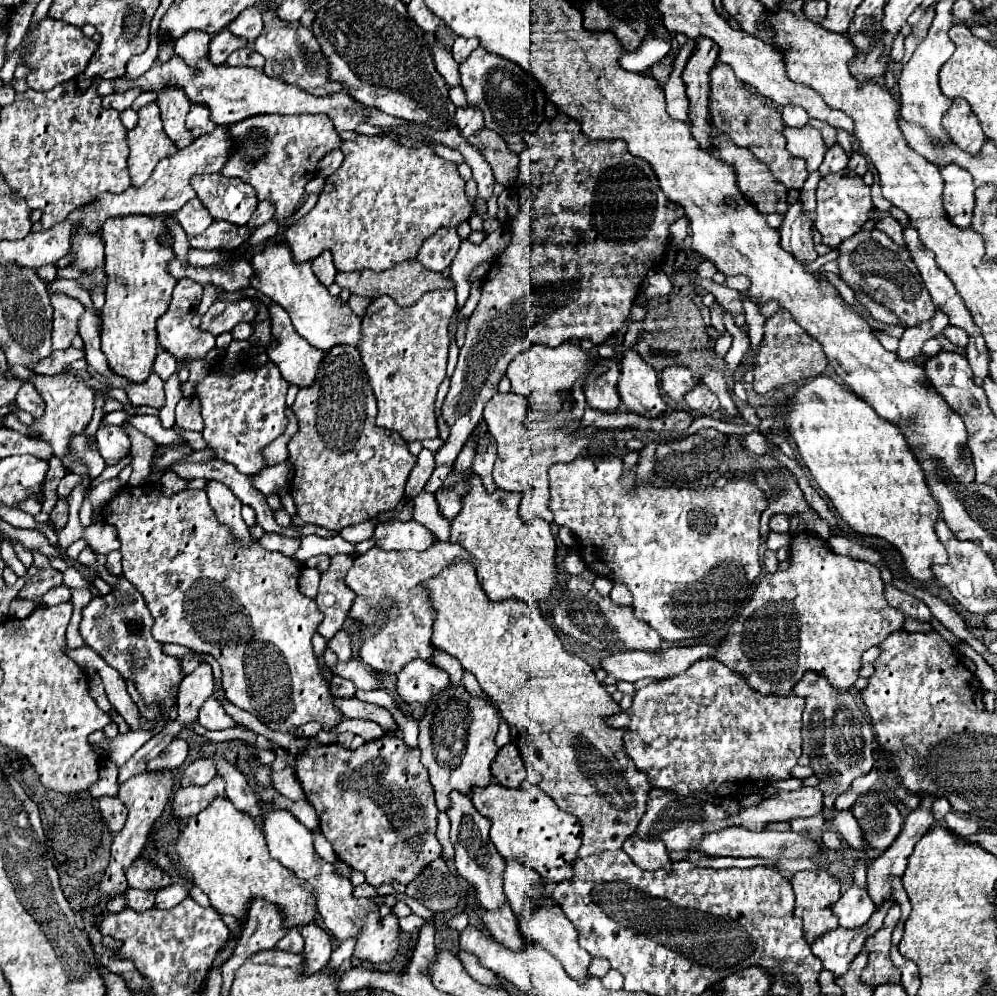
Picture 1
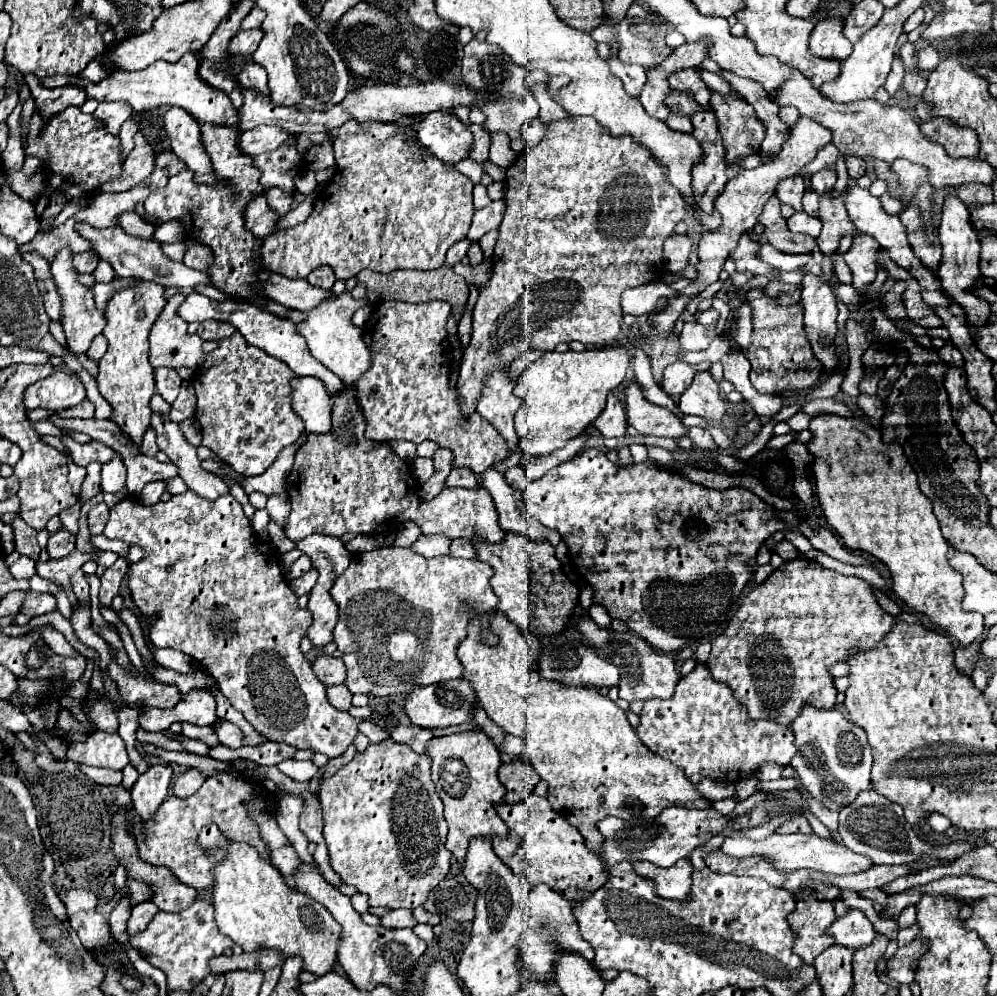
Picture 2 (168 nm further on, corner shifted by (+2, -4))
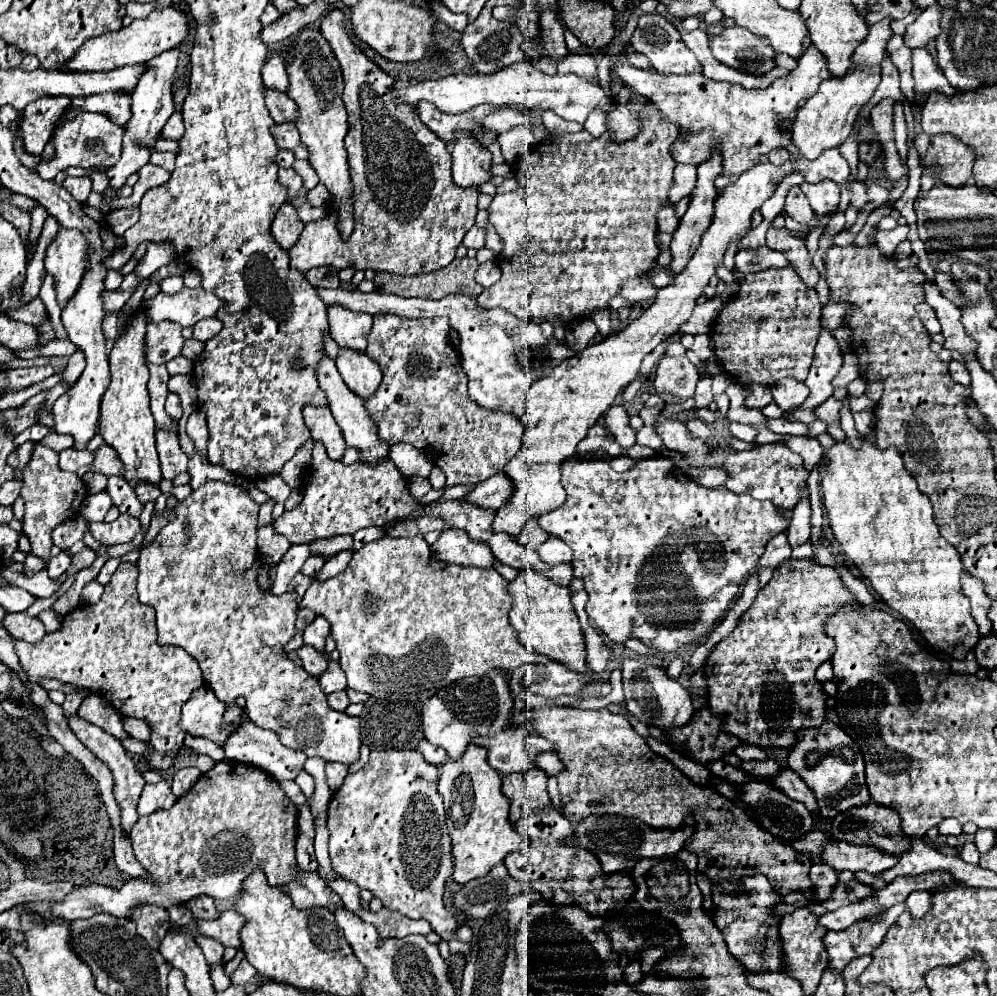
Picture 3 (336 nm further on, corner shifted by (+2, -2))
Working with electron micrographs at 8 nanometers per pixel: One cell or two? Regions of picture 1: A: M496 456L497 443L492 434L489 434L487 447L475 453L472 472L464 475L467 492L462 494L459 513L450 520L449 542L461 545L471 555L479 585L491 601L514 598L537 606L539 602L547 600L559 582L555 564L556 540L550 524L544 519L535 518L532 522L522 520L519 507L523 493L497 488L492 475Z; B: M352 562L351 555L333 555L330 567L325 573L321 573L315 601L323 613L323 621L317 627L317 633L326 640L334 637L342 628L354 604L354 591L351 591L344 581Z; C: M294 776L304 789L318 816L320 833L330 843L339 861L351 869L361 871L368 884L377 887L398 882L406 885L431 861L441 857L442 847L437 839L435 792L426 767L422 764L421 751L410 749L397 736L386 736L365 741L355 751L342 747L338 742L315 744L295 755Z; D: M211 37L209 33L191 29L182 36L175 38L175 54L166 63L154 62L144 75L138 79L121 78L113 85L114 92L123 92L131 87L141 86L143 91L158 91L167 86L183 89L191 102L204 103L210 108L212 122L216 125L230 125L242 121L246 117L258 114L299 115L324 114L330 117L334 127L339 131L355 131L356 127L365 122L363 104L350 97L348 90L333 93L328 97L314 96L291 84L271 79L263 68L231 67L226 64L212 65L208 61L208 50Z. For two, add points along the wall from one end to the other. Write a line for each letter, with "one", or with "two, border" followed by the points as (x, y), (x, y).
A: two, border (472, 472), (478, 476), (489, 490), (496, 489)
B: one
C: one
D: two, border (175, 54), (195, 69), (201, 60), (207, 58)

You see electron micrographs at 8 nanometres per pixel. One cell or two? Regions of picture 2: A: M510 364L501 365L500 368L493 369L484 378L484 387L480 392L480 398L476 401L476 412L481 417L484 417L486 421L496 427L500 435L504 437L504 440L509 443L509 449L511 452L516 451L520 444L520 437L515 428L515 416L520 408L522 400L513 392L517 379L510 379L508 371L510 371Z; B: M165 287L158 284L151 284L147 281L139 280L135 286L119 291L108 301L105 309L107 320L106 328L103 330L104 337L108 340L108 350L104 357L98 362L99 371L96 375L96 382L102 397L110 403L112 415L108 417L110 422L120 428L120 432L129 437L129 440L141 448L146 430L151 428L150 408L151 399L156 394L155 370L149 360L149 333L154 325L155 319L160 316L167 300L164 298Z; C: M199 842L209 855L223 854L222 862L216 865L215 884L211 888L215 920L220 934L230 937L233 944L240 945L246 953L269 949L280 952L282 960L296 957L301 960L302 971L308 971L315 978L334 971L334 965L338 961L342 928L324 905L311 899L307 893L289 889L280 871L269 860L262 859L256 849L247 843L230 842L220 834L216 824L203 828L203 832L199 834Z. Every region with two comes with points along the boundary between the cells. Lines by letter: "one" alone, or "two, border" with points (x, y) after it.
A: one
B: one
C: one

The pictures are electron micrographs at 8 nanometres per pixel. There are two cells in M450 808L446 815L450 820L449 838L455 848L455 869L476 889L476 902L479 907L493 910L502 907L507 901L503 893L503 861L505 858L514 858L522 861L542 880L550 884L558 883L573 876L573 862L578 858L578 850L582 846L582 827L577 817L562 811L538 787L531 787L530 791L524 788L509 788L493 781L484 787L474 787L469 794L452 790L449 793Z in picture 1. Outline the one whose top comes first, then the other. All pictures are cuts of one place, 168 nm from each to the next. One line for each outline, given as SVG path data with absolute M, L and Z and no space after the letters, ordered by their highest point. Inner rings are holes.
M493 781L484 787L471 788L469 796L478 813L490 819L489 836L502 858L522 861L550 884L573 876L573 862L582 846L582 827L577 817L562 811L548 794L538 787L524 791Z
M452 790L449 793L449 801L451 802L450 808L445 812L451 824L449 838L455 848L455 869L469 884L474 885L476 902L479 907L488 910L500 908L507 901L503 893L503 861L505 858L498 853L490 839L490 819L478 813L469 794Z

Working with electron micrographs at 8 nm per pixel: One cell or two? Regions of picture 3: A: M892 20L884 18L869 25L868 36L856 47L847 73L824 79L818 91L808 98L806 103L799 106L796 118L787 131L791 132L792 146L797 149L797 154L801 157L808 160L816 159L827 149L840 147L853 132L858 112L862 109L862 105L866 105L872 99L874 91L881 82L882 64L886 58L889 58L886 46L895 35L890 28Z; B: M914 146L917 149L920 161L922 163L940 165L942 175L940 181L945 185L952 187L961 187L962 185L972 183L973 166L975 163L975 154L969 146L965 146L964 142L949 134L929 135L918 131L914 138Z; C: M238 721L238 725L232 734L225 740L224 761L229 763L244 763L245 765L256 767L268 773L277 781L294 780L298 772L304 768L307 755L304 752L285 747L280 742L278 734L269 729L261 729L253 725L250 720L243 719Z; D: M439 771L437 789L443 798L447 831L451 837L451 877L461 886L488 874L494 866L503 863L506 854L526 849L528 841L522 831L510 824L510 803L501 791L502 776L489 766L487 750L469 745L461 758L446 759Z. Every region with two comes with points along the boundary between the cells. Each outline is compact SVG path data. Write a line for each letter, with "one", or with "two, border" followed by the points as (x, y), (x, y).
A: one
B: one
C: one
D: one

